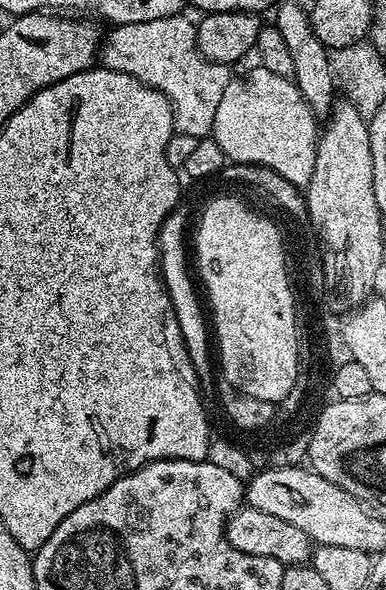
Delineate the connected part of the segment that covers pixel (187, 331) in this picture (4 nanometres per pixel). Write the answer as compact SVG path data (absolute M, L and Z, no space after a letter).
M183 205L175 207L171 215L163 221L157 245L160 246L161 276L164 278L164 287L171 297L172 309L175 311L176 325L180 331L180 341L184 343L196 375L201 381L199 381L199 384L202 387L203 385L208 387L212 383L212 369L214 373L213 362L211 365L209 361L212 345L210 342L210 327L206 311L201 298L200 301L196 298L194 283L190 275L190 253L189 250L188 253L186 251L186 241L184 239L189 215L189 209L183 207Z

